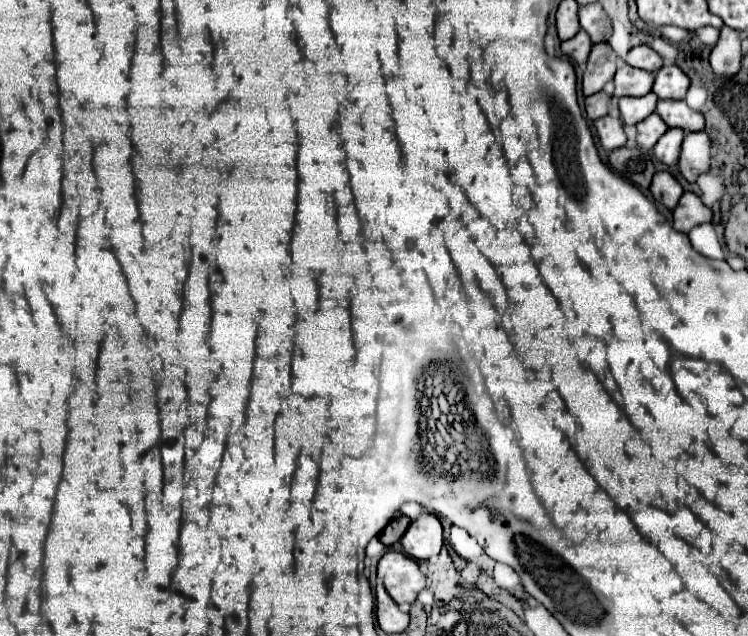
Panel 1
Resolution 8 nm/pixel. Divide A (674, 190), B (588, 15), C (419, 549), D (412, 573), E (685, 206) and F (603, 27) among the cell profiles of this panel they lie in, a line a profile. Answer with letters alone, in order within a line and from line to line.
A
B F
C
D
E

